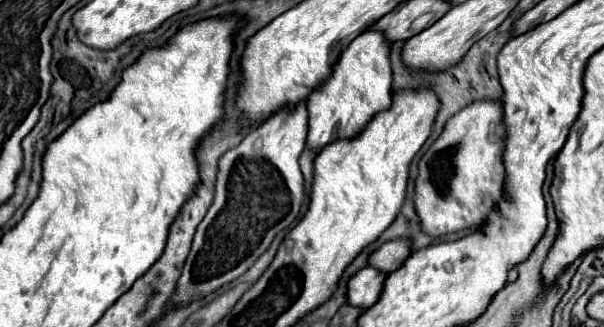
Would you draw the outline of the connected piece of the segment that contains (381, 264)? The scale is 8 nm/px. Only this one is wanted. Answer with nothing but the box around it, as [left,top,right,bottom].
[369,239,409,273]

